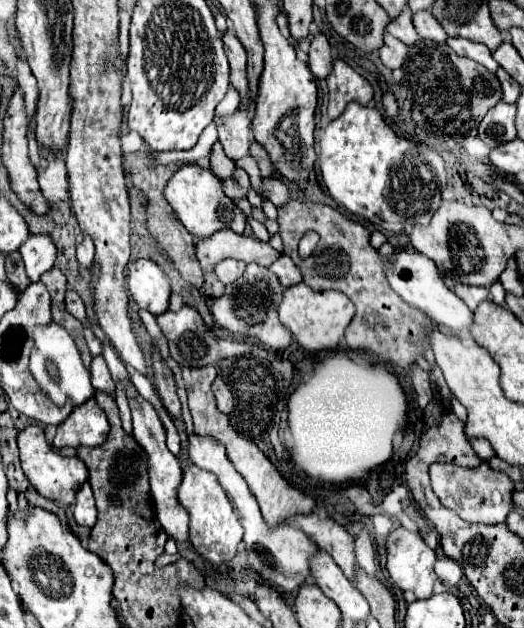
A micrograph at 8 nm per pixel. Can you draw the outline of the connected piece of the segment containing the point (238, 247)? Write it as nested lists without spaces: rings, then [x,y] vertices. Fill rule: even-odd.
[[[219,230],[207,238],[201,238],[195,242],[195,258],[199,260],[201,268],[215,266],[217,262],[225,258],[243,260],[245,264],[257,262],[259,266],[269,266],[273,260],[277,260],[281,254],[257,238],[247,238],[233,234],[231,230]]]

